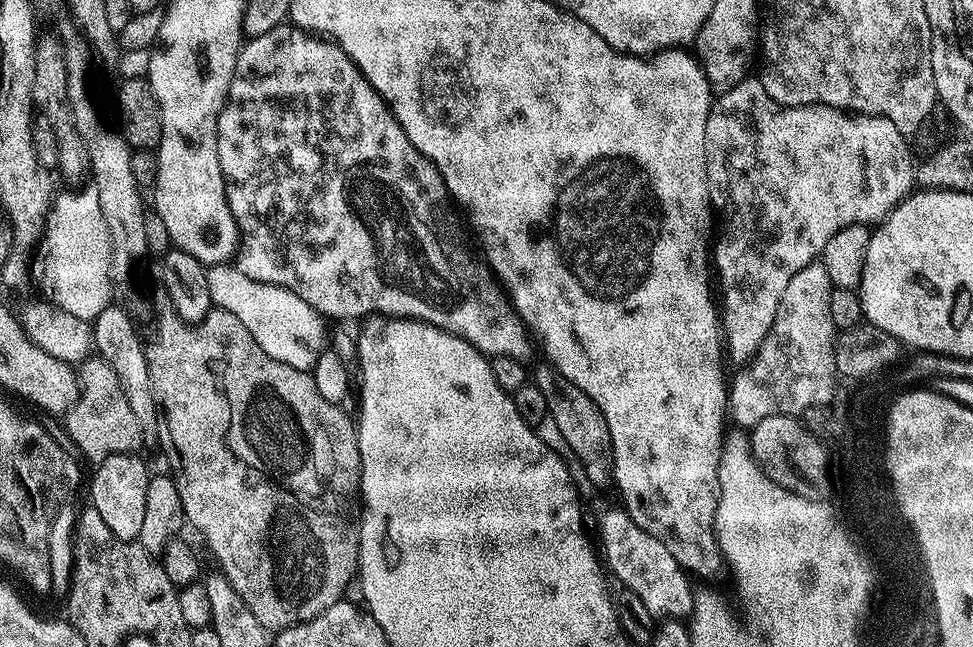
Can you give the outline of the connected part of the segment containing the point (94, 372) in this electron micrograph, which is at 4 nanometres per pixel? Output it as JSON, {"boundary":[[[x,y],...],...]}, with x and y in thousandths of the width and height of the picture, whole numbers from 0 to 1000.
{"boundary":[[[91,553],[81,564],[80,586],[83,592],[82,612],[65,645],[71,677],[78,685],[77,697],[94,714],[108,711],[117,702],[139,700],[140,691],[148,686],[148,666],[142,646],[138,646],[138,634],[134,634],[134,621],[129,621],[129,609],[125,609],[121,578],[117,578],[109,558]]]}

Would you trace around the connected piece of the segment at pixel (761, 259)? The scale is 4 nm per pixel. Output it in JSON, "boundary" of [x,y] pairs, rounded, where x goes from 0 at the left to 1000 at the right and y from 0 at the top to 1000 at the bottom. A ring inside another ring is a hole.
{"boundary":[[[766,121],[761,124],[753,136],[748,136],[744,142],[739,144],[733,153],[732,167],[728,173],[726,182],[726,219],[724,221],[724,230],[726,232],[726,275],[728,277],[728,306],[732,311],[732,320],[735,332],[739,335],[738,340],[738,363],[734,371],[734,414],[740,419],[740,445],[744,450],[744,470],[742,464],[742,516],[746,524],[746,544],[753,550],[761,560],[768,560],[777,549],[777,543],[781,539],[781,535],[787,516],[791,510],[791,504],[795,498],[795,485],[800,479],[800,467],[804,461],[804,448],[808,448],[808,440],[812,437],[812,430],[816,430],[816,423],[820,423],[820,417],[824,417],[829,408],[842,403],[847,393],[847,382],[849,374],[853,374],[853,368],[857,368],[857,362],[861,362],[861,355],[865,355],[869,349],[878,349],[879,346],[891,346],[893,349],[899,348],[901,343],[909,338],[916,328],[920,325],[925,314],[931,308],[932,303],[938,295],[941,284],[941,253],[939,246],[937,247],[937,235],[933,230],[935,223],[934,212],[927,209],[923,201],[923,195],[919,195],[919,189],[915,189],[911,182],[905,179],[886,179],[883,176],[877,178],[877,175],[867,172],[866,167],[854,167],[848,161],[829,161],[828,164],[820,164],[819,167],[809,167],[804,164],[800,158],[795,158],[795,151],[791,151],[791,145],[787,145],[787,139],[783,133],[783,127],[780,121]]]}

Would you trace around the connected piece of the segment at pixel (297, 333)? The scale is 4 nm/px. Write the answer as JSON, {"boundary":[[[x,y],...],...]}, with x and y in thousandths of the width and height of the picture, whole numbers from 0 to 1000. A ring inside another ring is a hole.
{"boundary":[[[237,406],[217,410],[214,414],[214,440],[219,471],[240,485],[240,491],[257,510],[257,522],[261,522],[261,529],[265,529],[277,553],[286,553],[286,560],[294,560],[294,566],[314,575],[325,564],[329,549],[335,543],[339,513],[333,509],[334,490],[314,473],[306,454],[290,442],[261,436]]]}

